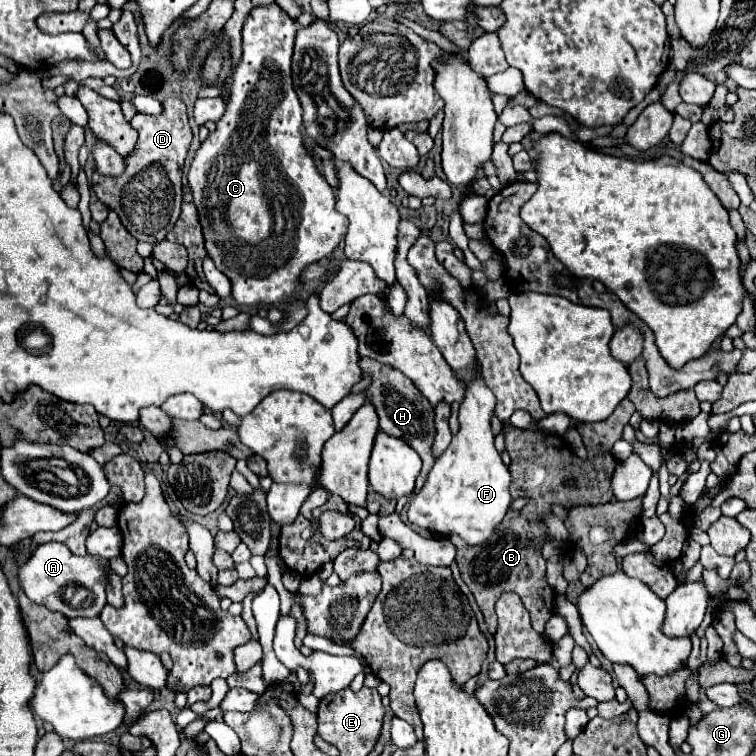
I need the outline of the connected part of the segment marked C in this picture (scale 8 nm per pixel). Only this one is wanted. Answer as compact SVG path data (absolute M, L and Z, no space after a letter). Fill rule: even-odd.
M276 3L252 9L252 15L248 15L242 29L244 55L232 75L226 111L216 121L216 131L212 131L196 149L188 171L188 183L198 209L208 257L214 261L218 271L228 275L236 305L266 307L286 301L300 285L304 267L332 255L348 227L348 219L334 209L334 189L320 175L312 153L304 145L302 107L292 89L290 77L296 31L298 27L294 19ZM268 245L272 251L264 255ZM246 263L252 265L252 269L248 269Z

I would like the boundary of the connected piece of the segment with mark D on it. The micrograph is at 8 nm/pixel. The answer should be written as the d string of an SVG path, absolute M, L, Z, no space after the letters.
M164 99L164 111L160 115L136 113L130 125L138 131L134 151L124 157L126 169L118 177L102 175L94 169L90 187L102 203L114 209L126 227L126 231L146 243L158 243L172 231L182 207L182 165L192 141L192 131L182 99Z

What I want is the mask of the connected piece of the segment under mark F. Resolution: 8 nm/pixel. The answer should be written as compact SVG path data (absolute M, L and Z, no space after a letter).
M474 373L474 379L466 385L466 393L460 403L458 433L452 437L448 449L436 459L424 487L414 493L408 503L406 515L412 525L418 525L432 535L460 535L468 545L480 545L492 537L512 503L508 491L510 471L494 447L494 433L490 427L494 407L494 393L486 385L484 377Z

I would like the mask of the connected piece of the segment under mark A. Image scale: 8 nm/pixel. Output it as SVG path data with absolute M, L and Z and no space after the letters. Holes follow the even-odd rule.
M44 543L40 545L34 555L18 567L18 583L26 597L34 603L40 603L48 607L50 611L58 611L62 615L70 617L96 617L100 615L102 607L106 605L106 593L104 593L104 583L106 583L106 569L98 567L98 563L92 557L76 557L64 543ZM76 585L80 589L86 589L86 595L66 595L68 587Z

